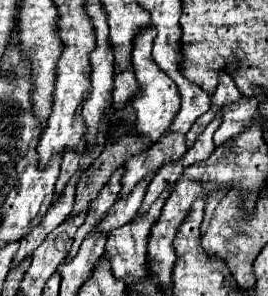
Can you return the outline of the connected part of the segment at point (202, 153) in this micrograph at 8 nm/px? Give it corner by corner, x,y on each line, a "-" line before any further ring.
217,112
217,116
207,124
207,128
203,130
203,134
197,138
197,142
193,144
193,152
195,152
195,160
199,162
199,160
205,160
211,152
213,152
213,148
215,148
215,144
213,144
213,134
215,134
215,130
219,128
219,124
221,124
221,114

